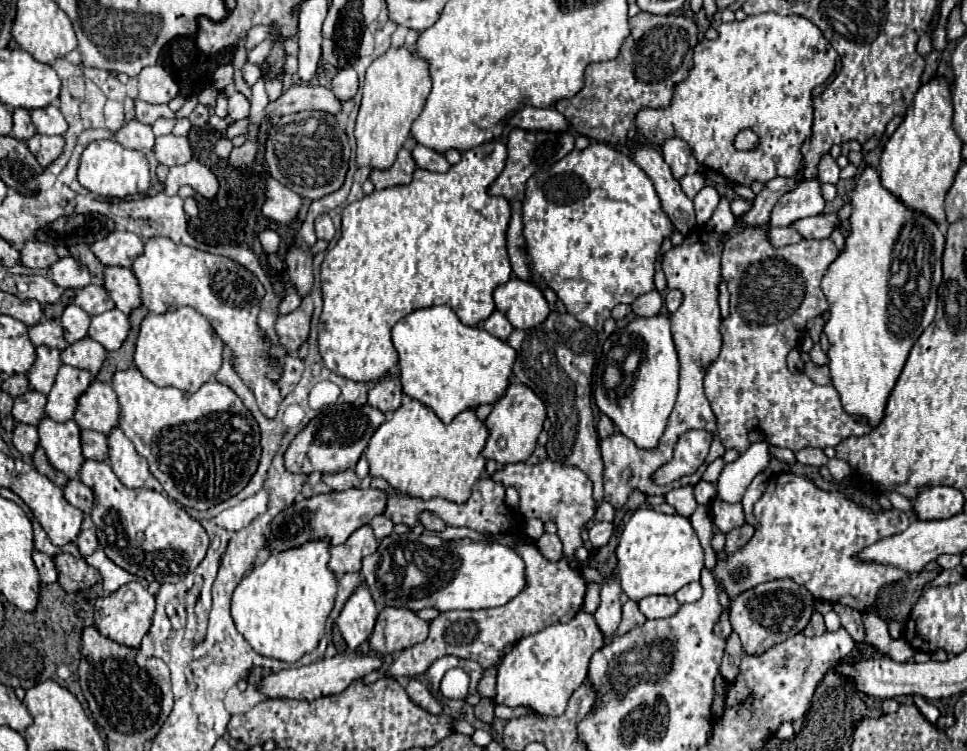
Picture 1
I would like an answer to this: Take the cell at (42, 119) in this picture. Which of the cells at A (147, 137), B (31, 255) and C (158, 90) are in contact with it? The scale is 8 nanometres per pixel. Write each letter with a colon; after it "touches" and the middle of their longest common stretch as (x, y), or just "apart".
A: apart
B: apart
C: apart

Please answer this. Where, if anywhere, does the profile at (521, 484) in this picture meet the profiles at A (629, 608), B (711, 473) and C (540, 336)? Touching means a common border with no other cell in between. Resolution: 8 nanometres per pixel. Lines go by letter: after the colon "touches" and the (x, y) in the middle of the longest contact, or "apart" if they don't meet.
A: apart
B: apart
C: touches (579, 470)

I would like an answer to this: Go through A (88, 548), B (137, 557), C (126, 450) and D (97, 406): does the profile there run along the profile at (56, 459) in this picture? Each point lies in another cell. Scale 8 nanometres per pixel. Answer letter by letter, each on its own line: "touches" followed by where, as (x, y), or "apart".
A: apart
B: touches (79, 468)
C: apart
D: touches (77, 423)

